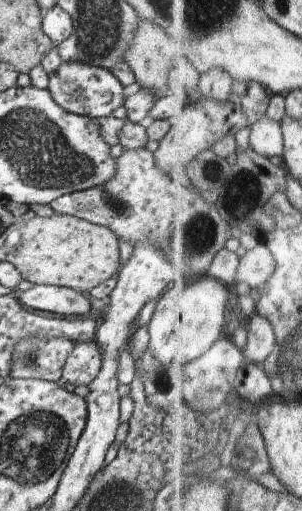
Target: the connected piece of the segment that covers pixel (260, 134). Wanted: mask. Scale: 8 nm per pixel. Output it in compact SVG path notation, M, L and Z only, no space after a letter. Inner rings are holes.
M268 117L261 119L252 128L250 147L259 155L265 155L269 159L283 156L285 153L285 129L283 123Z

